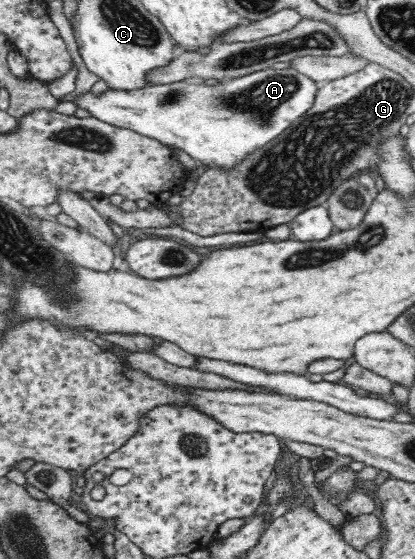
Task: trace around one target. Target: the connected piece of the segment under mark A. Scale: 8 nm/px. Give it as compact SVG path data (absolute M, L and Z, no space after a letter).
M295 68L263 69L255 73L225 81L183 80L177 83L147 86L131 91L107 89L101 93L91 90L75 95L71 100L77 108L88 111L91 116L105 123L136 131L168 145L179 147L194 160L213 167L235 167L245 155L263 147L277 137L297 118L313 107L319 83L309 79Z

